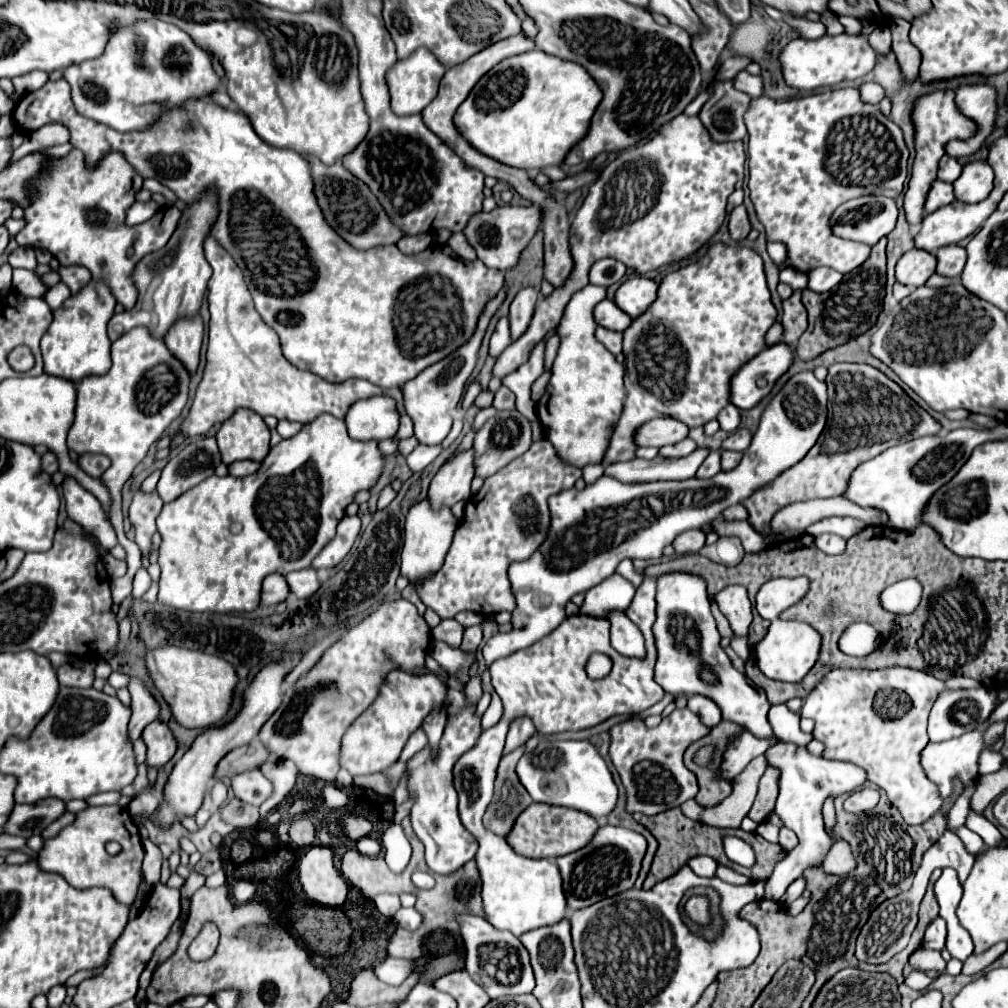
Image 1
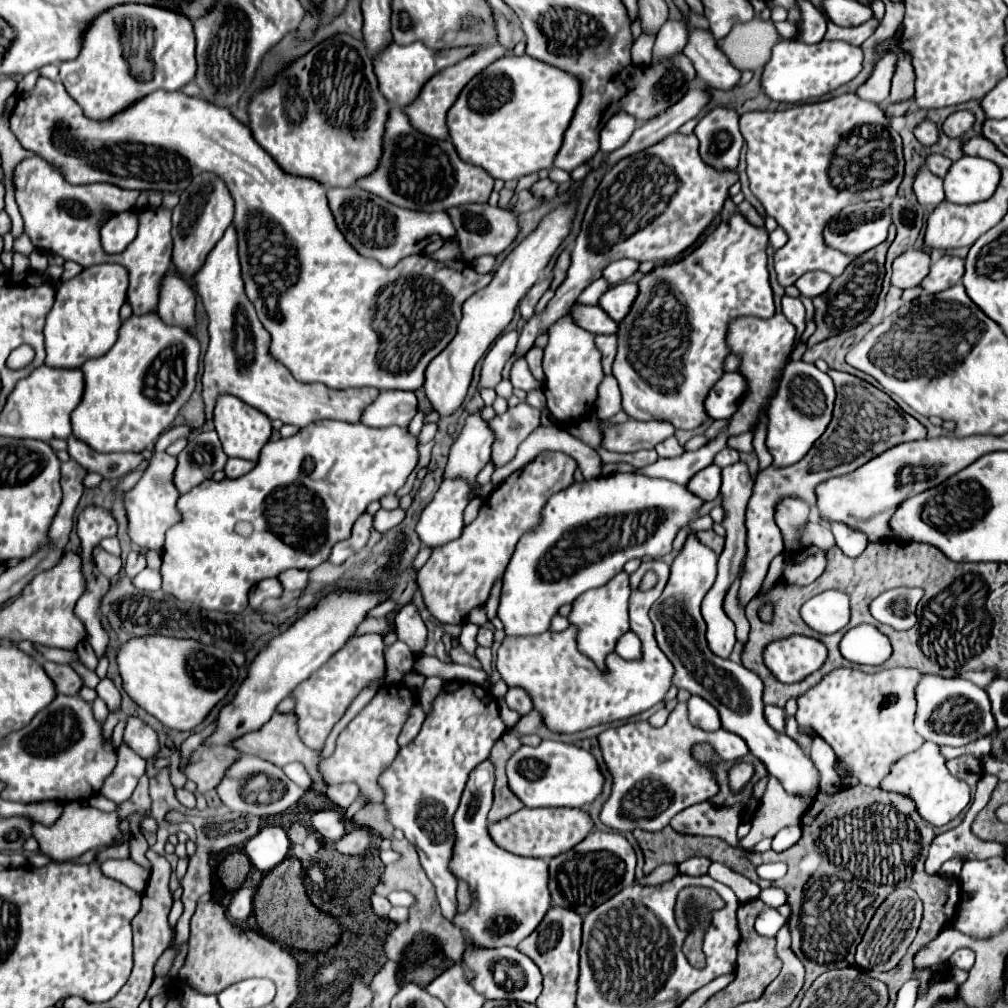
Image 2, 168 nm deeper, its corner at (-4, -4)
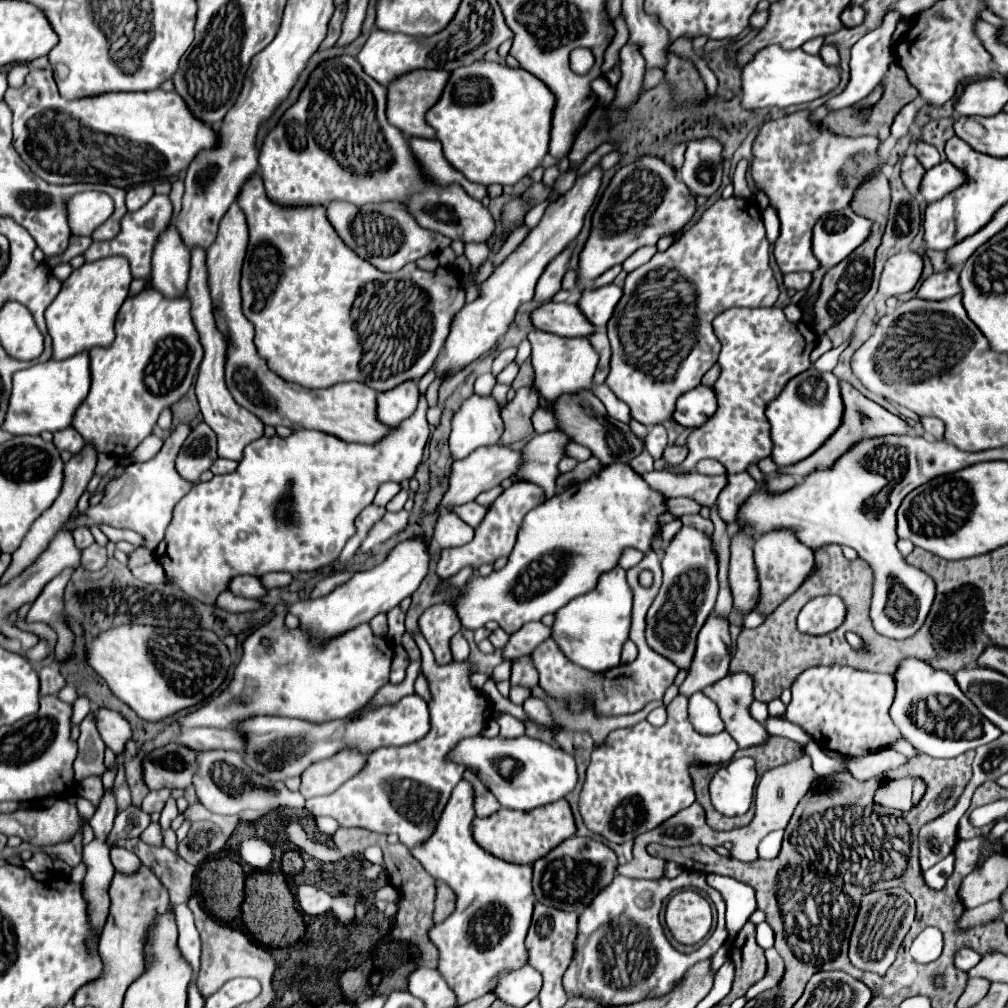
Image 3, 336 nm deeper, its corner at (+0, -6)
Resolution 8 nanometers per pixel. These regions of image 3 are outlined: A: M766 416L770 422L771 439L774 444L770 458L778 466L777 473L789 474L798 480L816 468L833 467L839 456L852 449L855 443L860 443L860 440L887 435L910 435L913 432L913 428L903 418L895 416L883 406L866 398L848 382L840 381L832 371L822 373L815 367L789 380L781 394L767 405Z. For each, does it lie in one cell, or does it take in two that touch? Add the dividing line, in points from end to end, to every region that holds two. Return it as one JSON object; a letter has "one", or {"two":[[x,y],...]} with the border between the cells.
{"A":{"two":[[840,381],[841,402],[843,404],[840,426],[804,459],[792,465],[778,468]]}}

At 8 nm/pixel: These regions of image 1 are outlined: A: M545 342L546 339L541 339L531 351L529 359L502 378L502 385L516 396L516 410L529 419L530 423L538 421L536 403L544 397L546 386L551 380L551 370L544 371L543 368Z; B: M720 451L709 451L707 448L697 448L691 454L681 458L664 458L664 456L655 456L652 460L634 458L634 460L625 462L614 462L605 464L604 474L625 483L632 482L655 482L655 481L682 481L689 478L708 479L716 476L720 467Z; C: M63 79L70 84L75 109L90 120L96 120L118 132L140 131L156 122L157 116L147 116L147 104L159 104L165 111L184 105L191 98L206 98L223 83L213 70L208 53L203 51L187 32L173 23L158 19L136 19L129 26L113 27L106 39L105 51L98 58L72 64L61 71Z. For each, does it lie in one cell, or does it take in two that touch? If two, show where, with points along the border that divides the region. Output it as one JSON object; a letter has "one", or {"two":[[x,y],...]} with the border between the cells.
{"A":{"two":[[544,371],[530,385],[529,395],[535,403]]},"B":{"two":[[710,451],[696,469],[695,476]]},"C":"one"}

